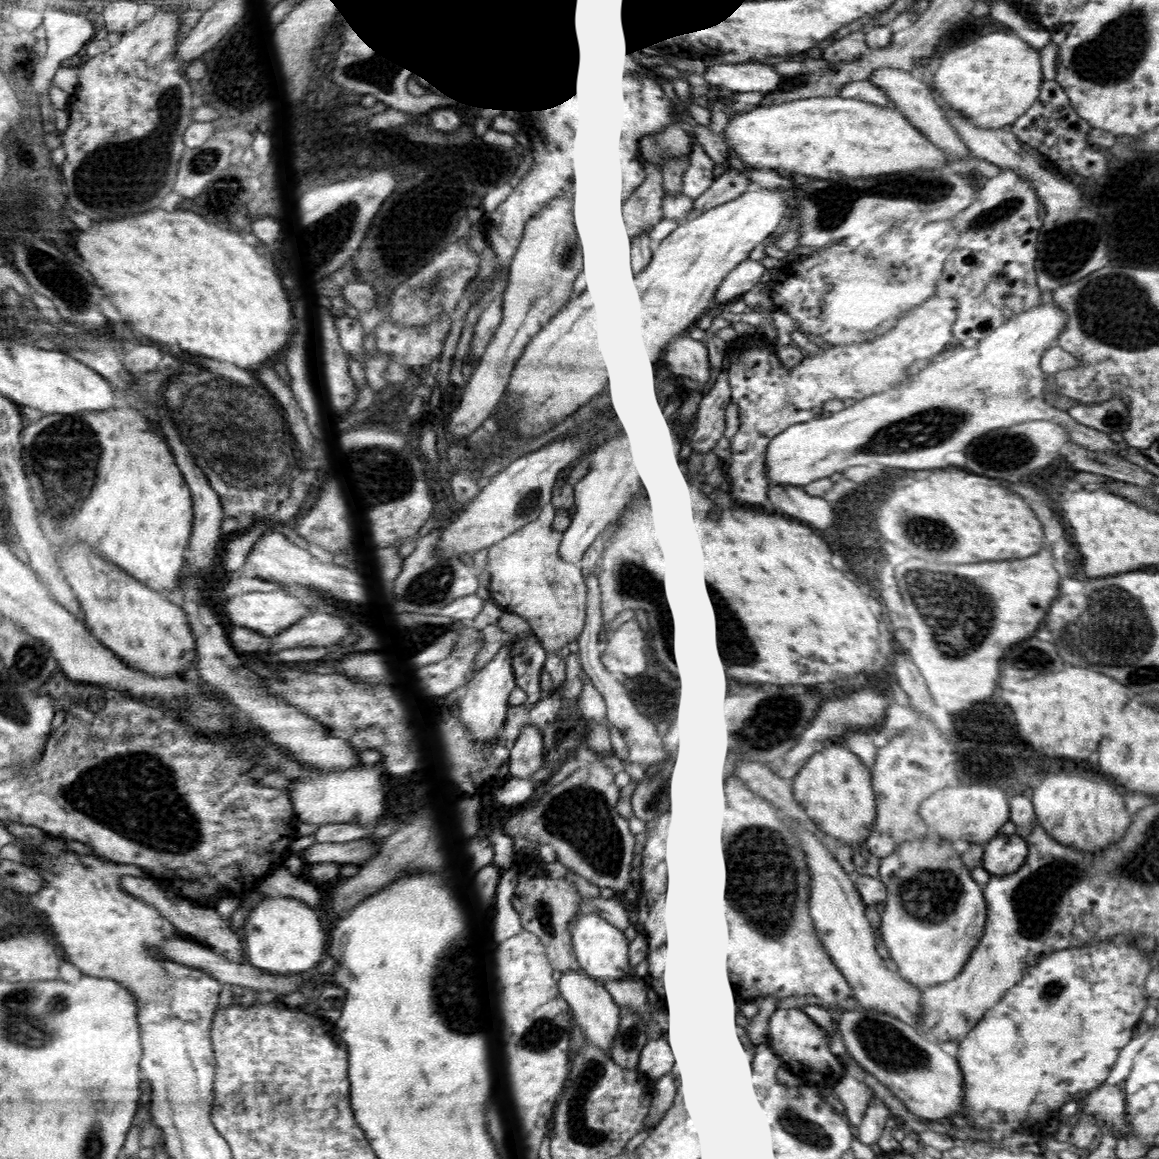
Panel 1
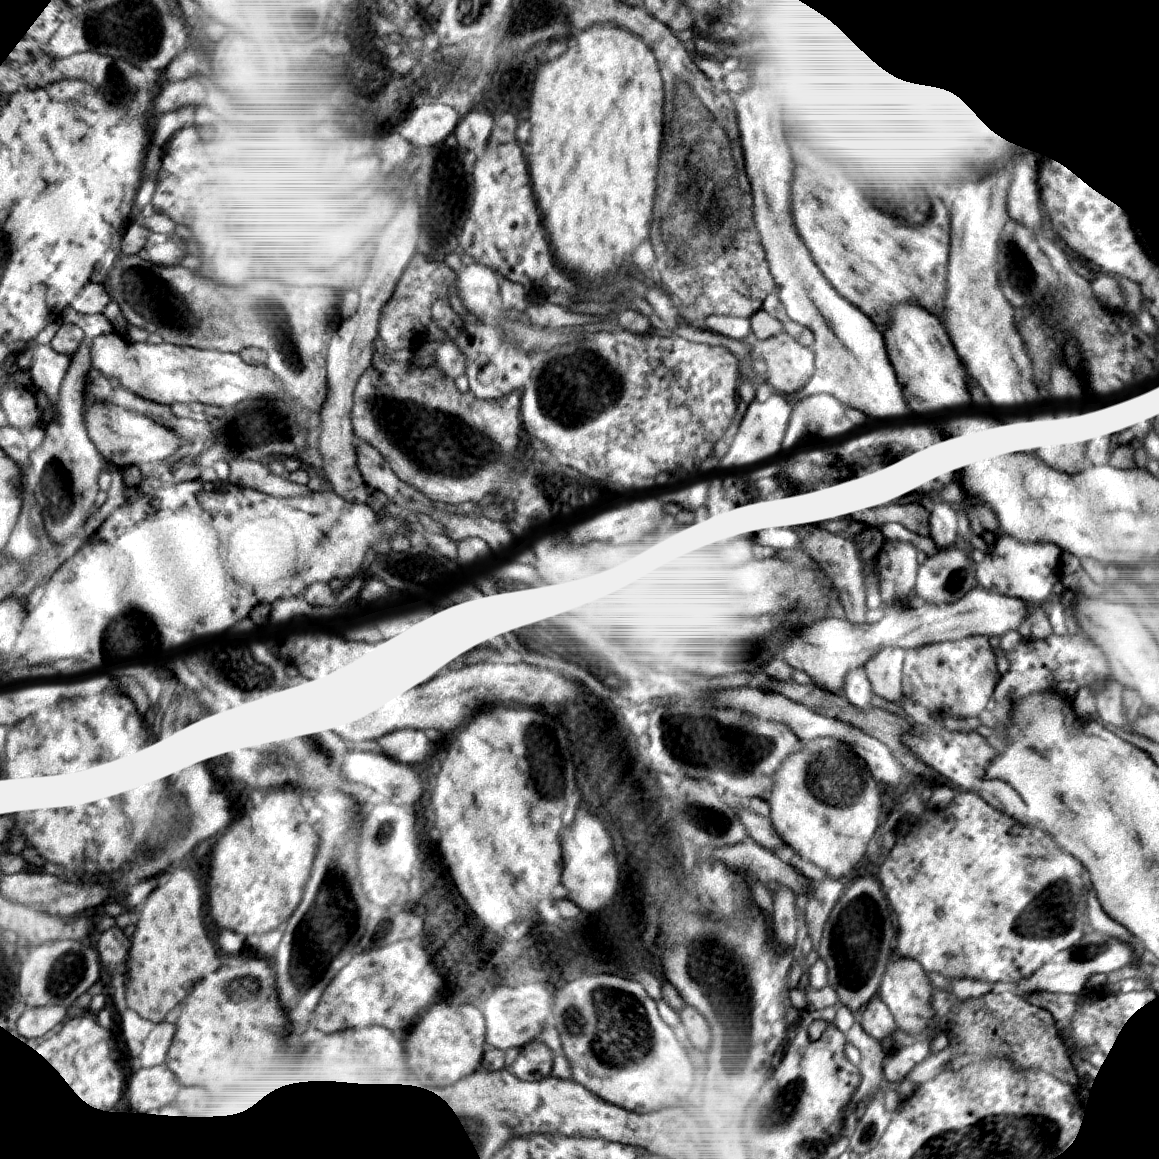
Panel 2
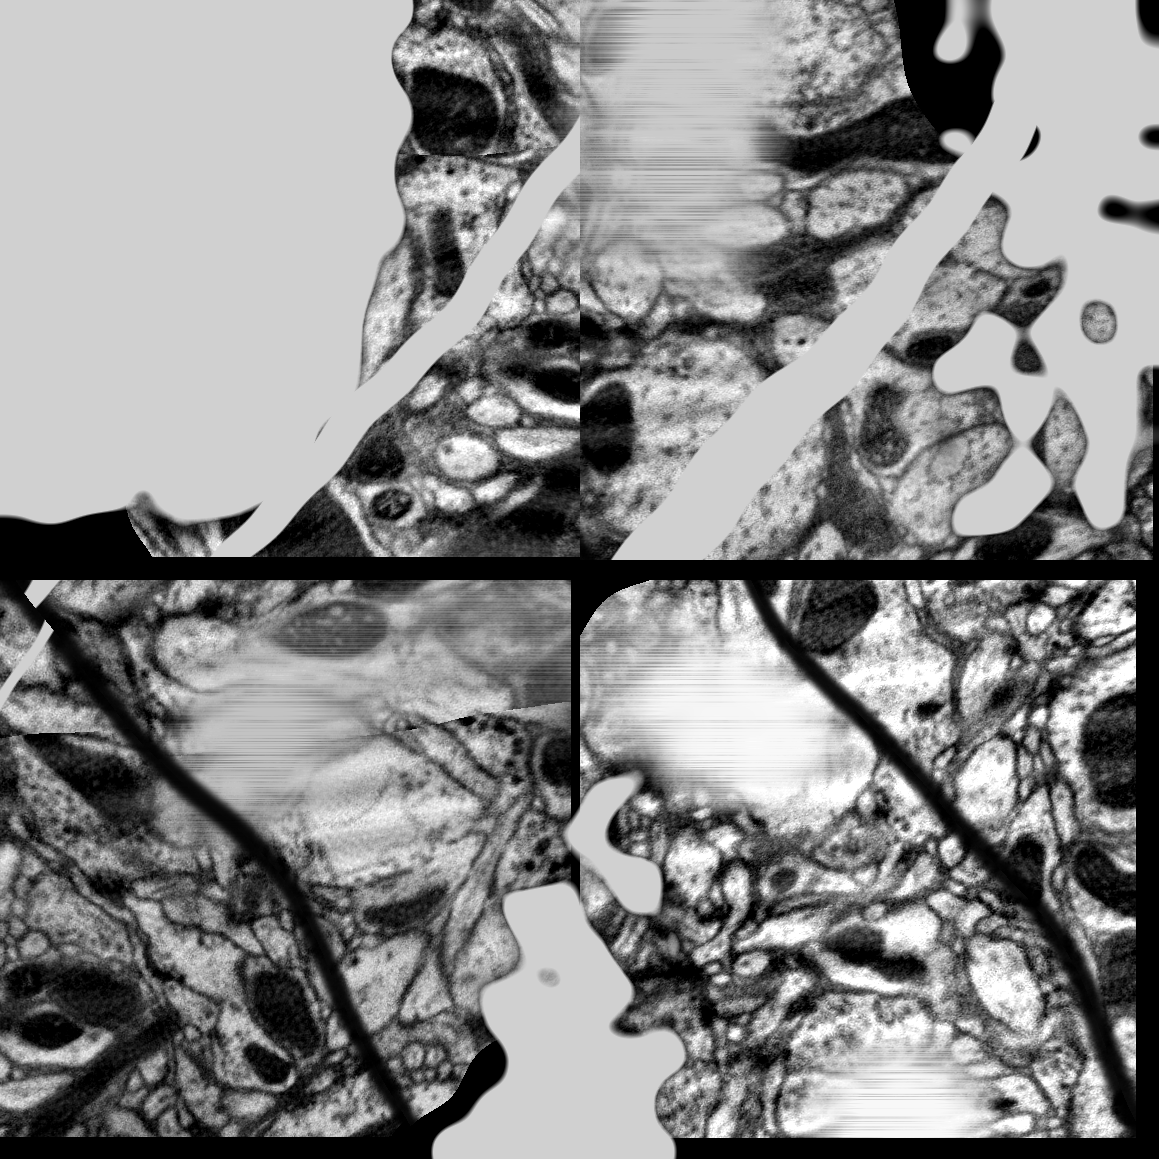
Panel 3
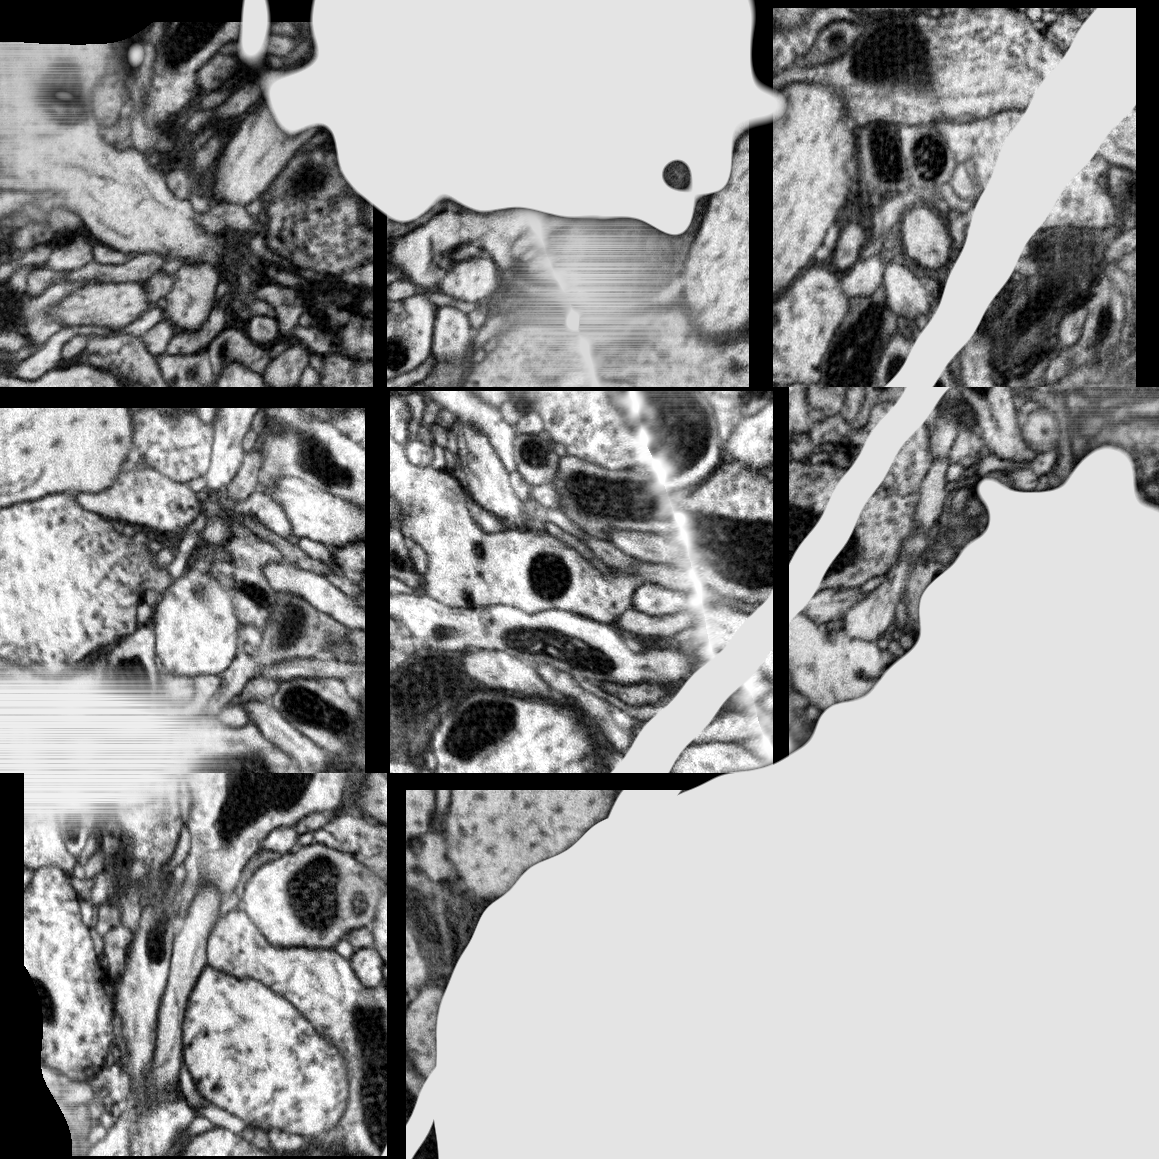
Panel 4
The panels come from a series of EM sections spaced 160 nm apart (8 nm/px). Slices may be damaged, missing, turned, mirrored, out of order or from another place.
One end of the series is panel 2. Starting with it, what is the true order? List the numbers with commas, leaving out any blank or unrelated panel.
2, 4, 3, 1

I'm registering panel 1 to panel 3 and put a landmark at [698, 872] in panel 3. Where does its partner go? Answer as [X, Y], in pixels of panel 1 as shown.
[290, 952]

